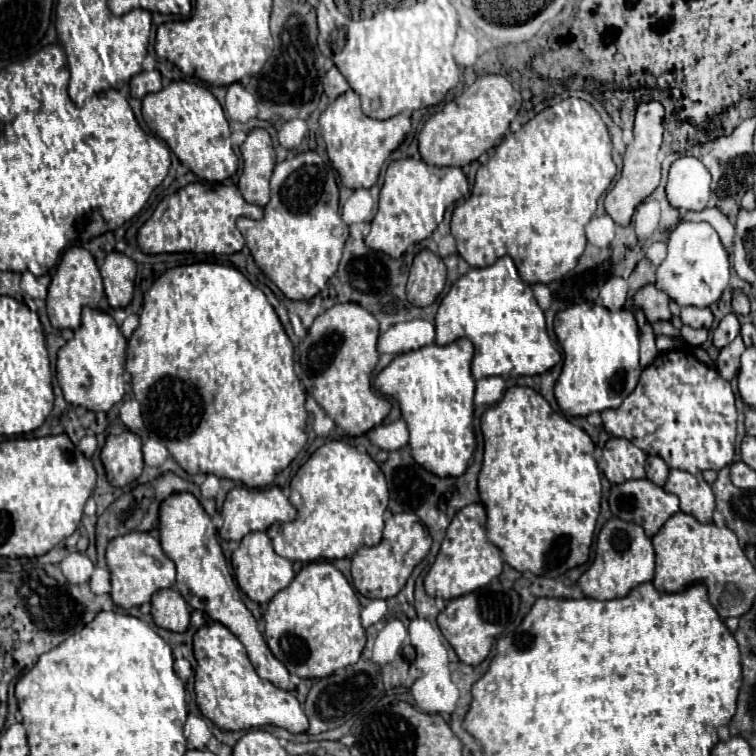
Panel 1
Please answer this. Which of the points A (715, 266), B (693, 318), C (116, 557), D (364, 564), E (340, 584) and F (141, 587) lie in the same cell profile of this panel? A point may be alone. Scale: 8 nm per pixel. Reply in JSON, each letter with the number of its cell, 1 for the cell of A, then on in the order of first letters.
{"A":1,"B":2,"C":3,"D":4,"E":5,"F":3}

